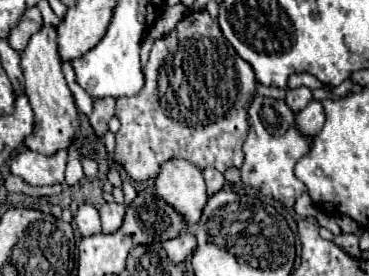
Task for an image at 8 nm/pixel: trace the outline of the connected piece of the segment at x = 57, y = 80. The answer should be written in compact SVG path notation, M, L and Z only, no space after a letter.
M44 26L38 34L30 38L26 50L22 52L22 70L26 78L26 96L34 110L34 132L26 138L24 144L30 150L46 156L66 150L80 130L80 114L74 104L74 96L66 84L66 78L62 74L56 30L52 26Z

